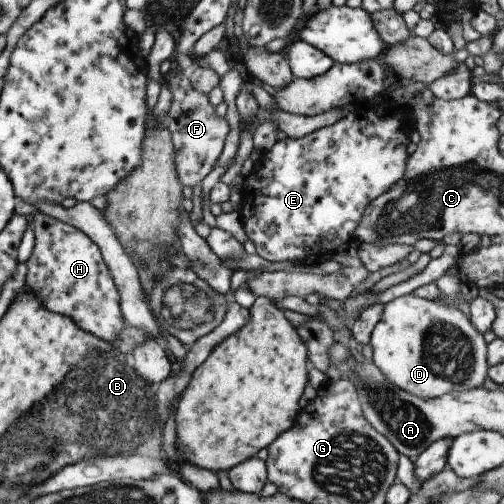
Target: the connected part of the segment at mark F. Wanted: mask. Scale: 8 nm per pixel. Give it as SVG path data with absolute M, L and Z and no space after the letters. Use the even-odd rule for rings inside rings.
M177 72L164 80L172 95L171 106L165 114L163 125L169 132L173 146L173 166L175 166L177 180L181 186L192 187L200 184L211 171L211 166L218 159L229 130L223 116L217 116L213 106L209 104L207 95L193 90L185 73Z

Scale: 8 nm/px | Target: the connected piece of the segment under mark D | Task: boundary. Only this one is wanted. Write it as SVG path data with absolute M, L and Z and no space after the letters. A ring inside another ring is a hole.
M412 294L393 298L383 306L377 323L371 330L369 343L371 364L389 384L418 399L429 400L443 394L480 388L487 376L486 343L482 335L469 324L469 320L455 307L437 300L424 300Z

